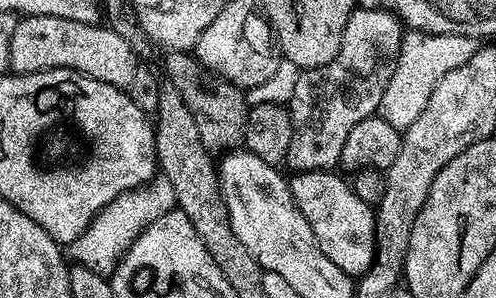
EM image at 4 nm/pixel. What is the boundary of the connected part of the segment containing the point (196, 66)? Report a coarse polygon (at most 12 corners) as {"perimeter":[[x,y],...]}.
{"perimeter":[[168,51],[201,142],[219,154],[247,129],[244,89],[190,51]]}

